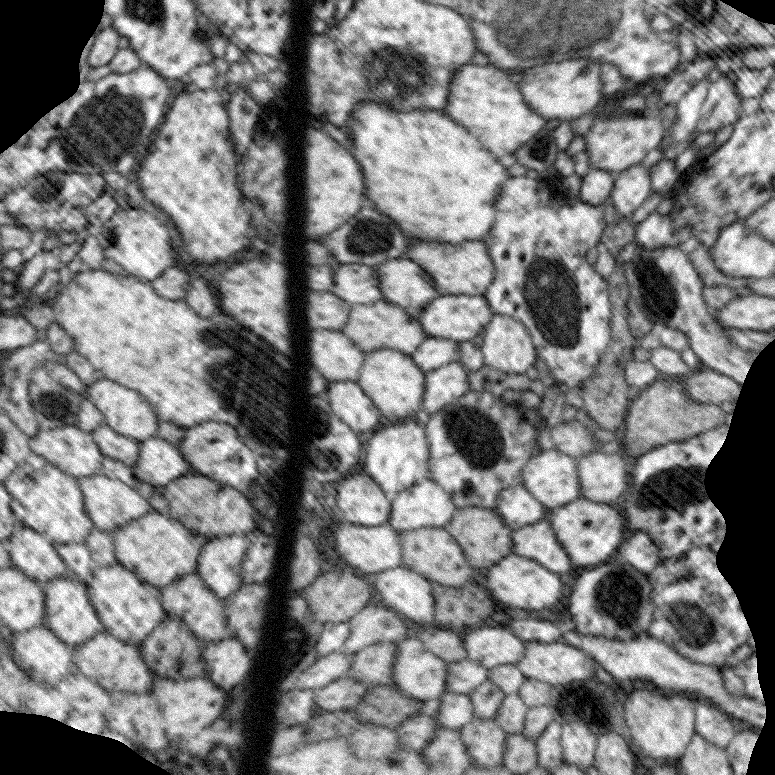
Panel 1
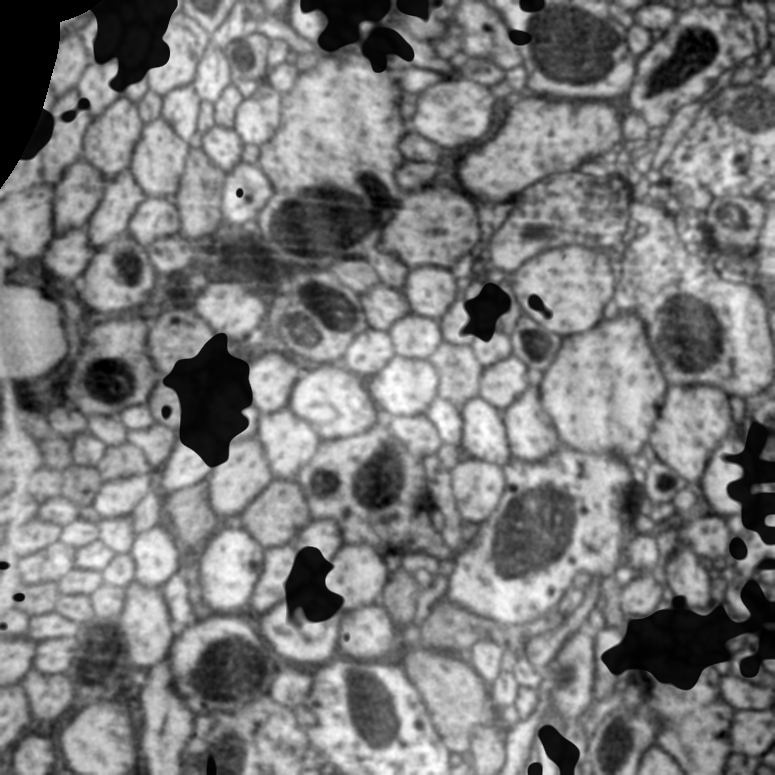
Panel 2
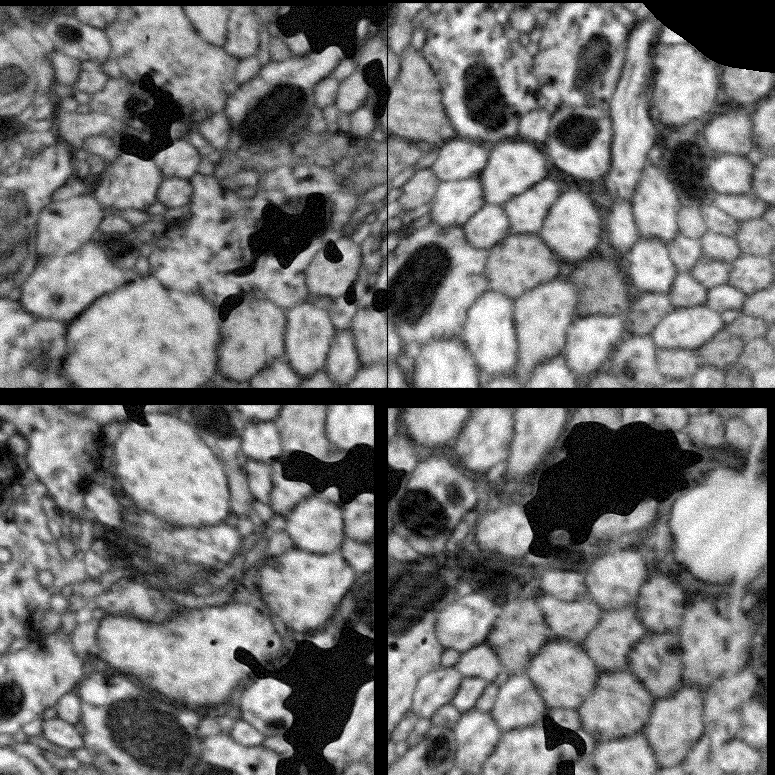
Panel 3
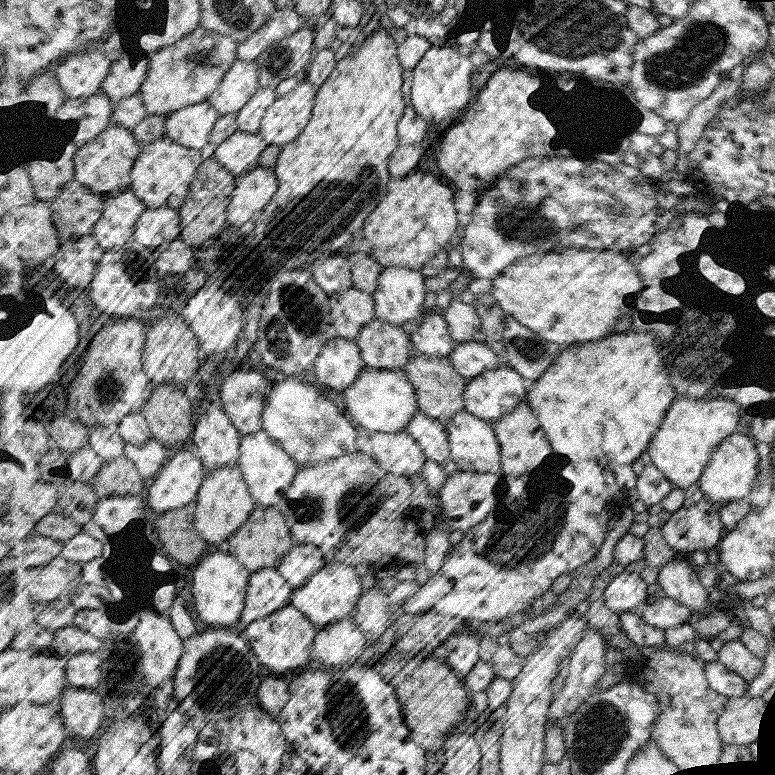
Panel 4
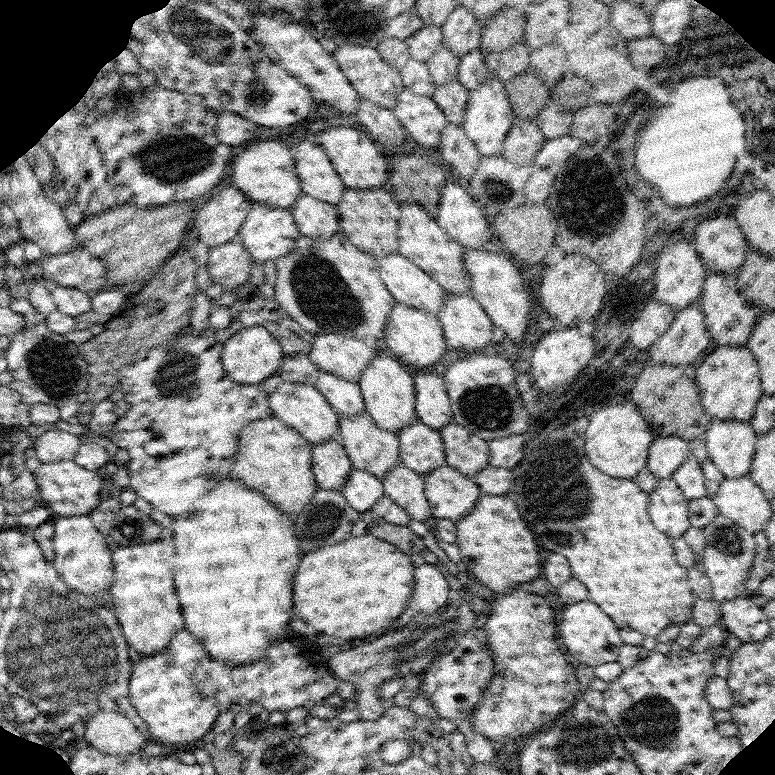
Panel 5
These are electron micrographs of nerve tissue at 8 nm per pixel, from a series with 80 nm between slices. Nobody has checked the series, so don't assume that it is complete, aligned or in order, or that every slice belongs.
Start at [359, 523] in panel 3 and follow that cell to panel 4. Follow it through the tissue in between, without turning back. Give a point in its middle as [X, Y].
[351, 310]

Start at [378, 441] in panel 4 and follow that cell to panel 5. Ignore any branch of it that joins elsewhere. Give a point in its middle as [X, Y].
[344, 358]

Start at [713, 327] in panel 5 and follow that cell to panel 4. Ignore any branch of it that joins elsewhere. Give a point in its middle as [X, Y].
[122, 212]

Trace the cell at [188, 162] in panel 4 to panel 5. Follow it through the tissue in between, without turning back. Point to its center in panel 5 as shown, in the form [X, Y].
[728, 387]

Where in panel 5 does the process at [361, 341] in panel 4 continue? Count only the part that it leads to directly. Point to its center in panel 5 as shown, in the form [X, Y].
[420, 450]

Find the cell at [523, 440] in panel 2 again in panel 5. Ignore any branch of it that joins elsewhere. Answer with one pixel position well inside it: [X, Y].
[272, 461]

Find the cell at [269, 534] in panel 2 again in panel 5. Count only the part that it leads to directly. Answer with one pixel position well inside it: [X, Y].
[367, 219]

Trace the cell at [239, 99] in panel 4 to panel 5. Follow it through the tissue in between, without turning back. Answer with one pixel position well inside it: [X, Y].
[738, 500]

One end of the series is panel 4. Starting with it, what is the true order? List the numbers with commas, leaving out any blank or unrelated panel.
4, 2, 1, 3, 5

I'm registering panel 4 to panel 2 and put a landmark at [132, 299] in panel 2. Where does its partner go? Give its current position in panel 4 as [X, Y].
[138, 296]

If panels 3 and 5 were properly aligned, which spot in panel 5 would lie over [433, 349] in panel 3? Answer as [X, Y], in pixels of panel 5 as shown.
[389, 320]

